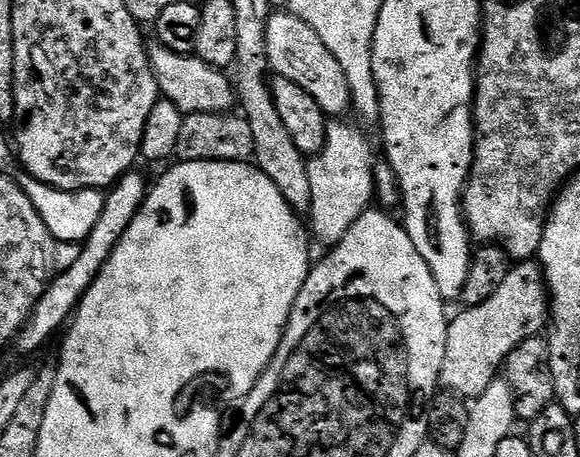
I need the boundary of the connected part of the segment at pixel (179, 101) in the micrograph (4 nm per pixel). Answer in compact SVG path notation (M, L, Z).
M148 44L148 57L151 68L154 70L155 80L158 82L161 95L168 99L183 112L185 116L190 114L218 114L219 112L231 113L238 97L234 91L234 84L228 80L221 69L202 62L195 56L182 56L177 52L170 51L159 44Z

